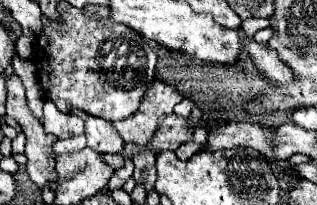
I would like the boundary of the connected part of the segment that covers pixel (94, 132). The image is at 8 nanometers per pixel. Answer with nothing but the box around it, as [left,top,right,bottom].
[80,112,124,154]

